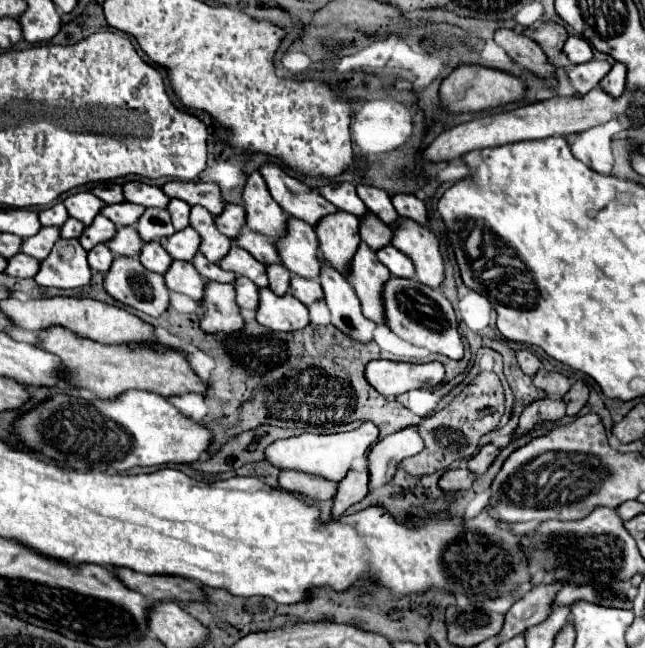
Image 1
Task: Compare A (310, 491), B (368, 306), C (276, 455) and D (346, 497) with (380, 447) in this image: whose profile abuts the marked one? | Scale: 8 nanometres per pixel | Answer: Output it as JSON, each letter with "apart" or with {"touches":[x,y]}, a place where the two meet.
{"A":"apart","B":"apart","C":{"touches":[371,446]},"D":{"touches":[368,480]}}

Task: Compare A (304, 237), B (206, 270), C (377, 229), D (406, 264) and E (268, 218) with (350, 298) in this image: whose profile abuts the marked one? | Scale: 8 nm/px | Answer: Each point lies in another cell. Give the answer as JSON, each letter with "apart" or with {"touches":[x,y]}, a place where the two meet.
{"A":{"touches":[319,267]},"B":"apart","C":"apart","D":"apart","E":"apart"}

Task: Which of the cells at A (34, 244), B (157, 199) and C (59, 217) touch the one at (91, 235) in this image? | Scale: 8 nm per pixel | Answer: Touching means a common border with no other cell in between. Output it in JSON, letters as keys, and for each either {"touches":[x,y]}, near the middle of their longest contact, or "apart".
{"A":"apart","B":"apart","C":"apart"}

